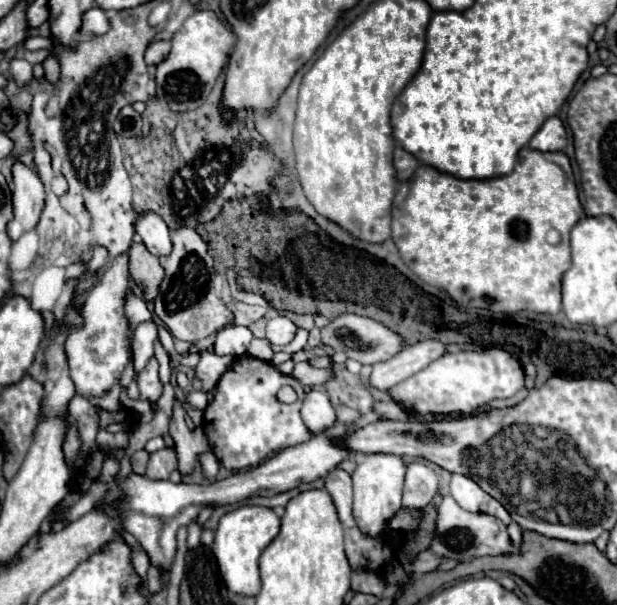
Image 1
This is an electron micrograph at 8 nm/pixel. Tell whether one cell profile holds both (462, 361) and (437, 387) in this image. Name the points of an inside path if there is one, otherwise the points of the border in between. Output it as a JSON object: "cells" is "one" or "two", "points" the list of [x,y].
{"cells":"one","points":[[451,375]]}

